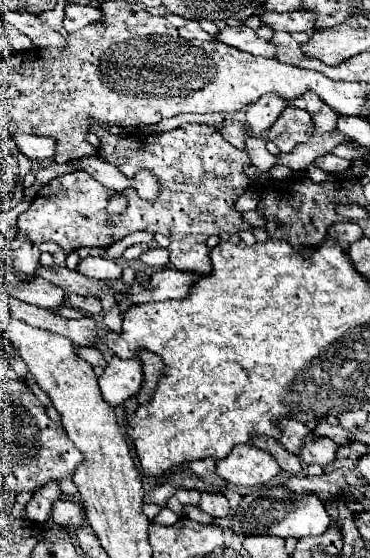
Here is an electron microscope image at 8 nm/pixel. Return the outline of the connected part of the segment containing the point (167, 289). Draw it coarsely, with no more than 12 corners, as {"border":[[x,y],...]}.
{"border":[[160,270],[134,282],[130,304],[182,300],[198,274]]}

